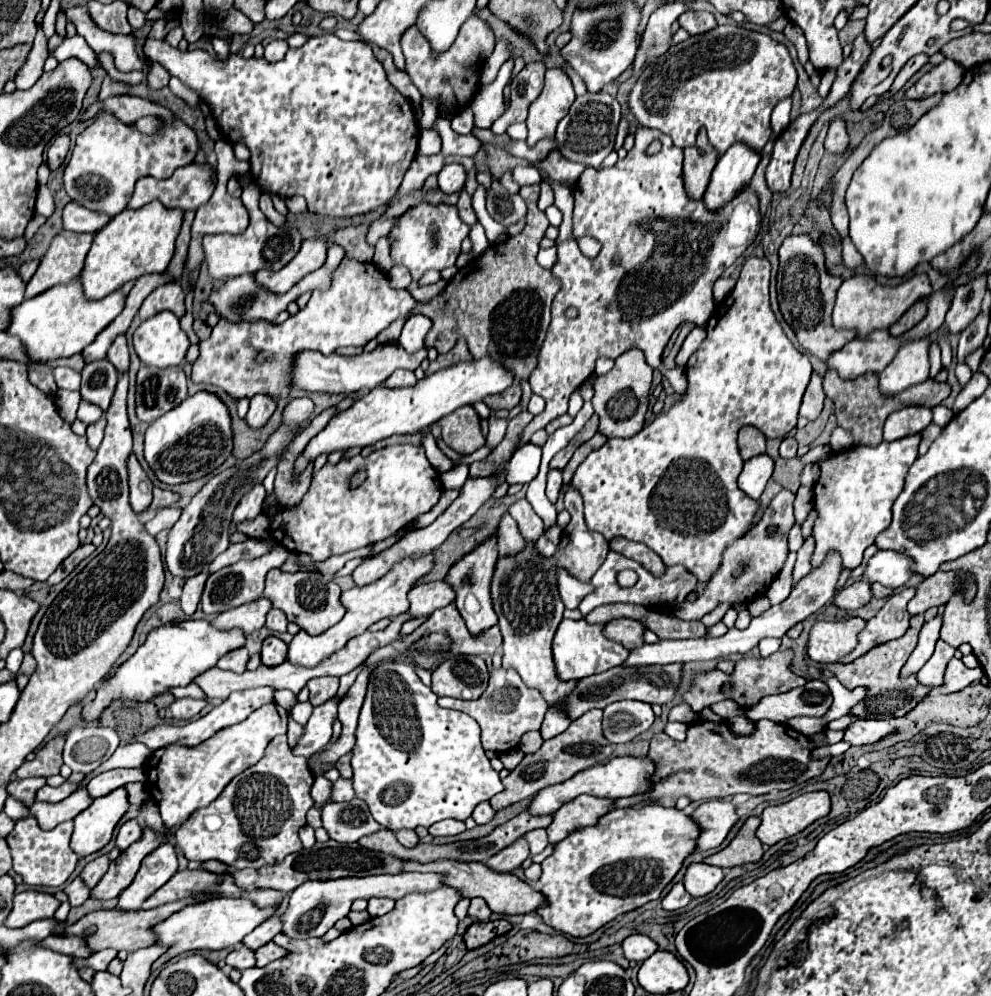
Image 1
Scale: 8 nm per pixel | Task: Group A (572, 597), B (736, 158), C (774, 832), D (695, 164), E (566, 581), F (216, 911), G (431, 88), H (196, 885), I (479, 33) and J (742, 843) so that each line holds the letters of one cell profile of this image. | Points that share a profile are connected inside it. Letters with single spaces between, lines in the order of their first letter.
A E
B
C
D
F
G I
H
J

